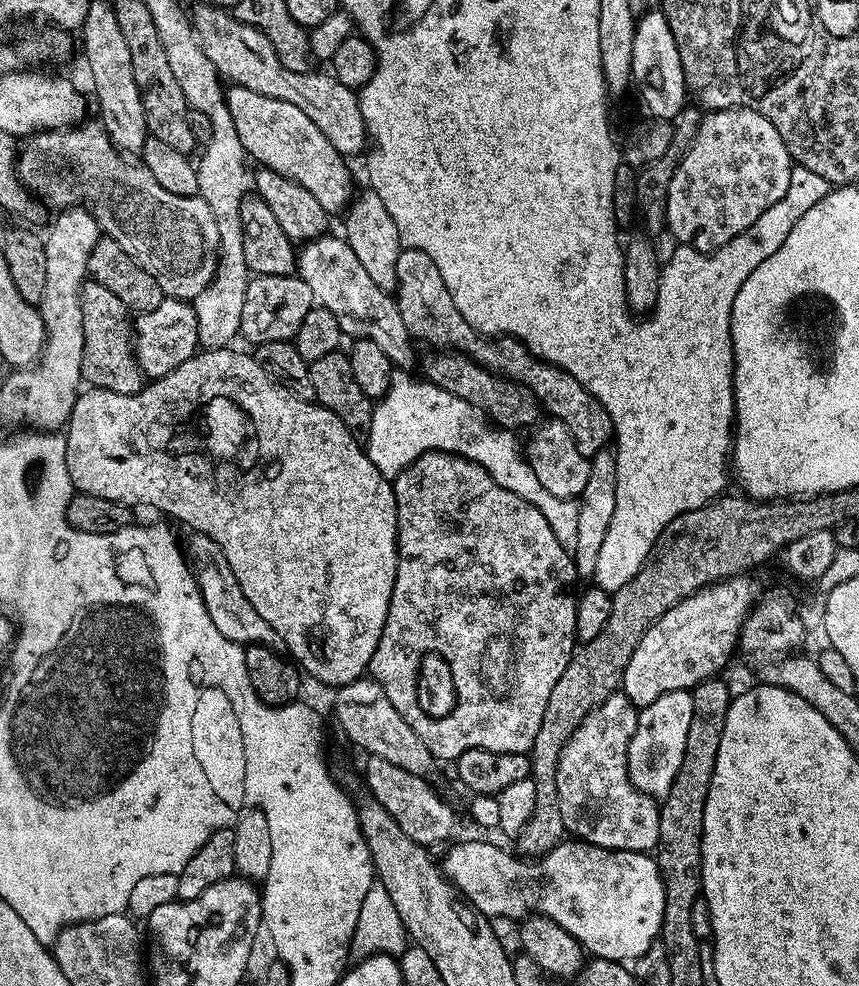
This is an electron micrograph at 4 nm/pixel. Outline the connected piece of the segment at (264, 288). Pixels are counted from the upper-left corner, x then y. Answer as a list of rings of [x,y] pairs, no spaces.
[[[266,274],[253,275],[246,286],[246,302],[242,302],[242,322],[240,336],[248,339],[252,346],[266,342],[295,341],[302,326],[302,320],[314,307],[310,286],[299,274],[279,276]]]

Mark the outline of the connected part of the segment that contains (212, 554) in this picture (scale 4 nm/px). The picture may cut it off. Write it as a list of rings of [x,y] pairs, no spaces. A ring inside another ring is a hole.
[[[192,532],[189,537],[186,552],[190,557],[196,585],[200,588],[204,605],[210,614],[210,620],[214,622],[214,626],[218,626],[218,634],[230,638],[241,646],[250,644],[275,645],[277,638],[274,630],[262,619],[262,614],[258,614],[258,610],[254,610],[254,606],[250,606],[246,594],[242,594],[242,590],[238,586],[238,578],[234,578],[218,542],[214,542],[201,532]]]

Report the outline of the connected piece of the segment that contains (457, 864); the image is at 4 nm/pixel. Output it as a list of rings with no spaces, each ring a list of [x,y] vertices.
[[[568,838],[535,862],[525,862],[519,855],[516,856],[511,856],[506,849],[488,840],[464,840],[445,854],[442,871],[456,891],[484,916],[505,916],[515,922],[536,913],[549,916],[580,943],[585,953],[593,957],[621,962],[639,961],[657,943],[664,909],[664,883],[660,867],[649,853],[615,852],[612,848],[585,844],[579,838]]]

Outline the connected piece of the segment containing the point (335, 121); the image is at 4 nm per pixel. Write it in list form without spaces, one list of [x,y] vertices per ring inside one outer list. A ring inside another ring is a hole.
[[[208,2],[198,5],[194,10],[191,9],[190,19],[202,50],[206,50],[206,56],[210,58],[210,62],[214,62],[214,66],[225,81],[232,80],[228,82],[246,90],[254,90],[254,94],[266,94],[266,98],[278,98],[282,102],[290,102],[290,106],[298,106],[298,110],[302,110],[302,114],[306,114],[306,118],[310,118],[310,122],[314,122],[314,126],[318,126],[318,130],[326,134],[330,146],[334,146],[334,150],[338,150],[346,158],[353,158],[352,156],[358,155],[360,151],[361,153],[365,151],[370,137],[368,127],[364,125],[362,118],[359,95],[353,89],[342,86],[342,82],[338,82],[335,76],[327,71],[324,73],[316,72],[317,70],[306,72],[286,70],[266,33],[253,24],[238,22],[231,11],[218,8],[215,3]]]

